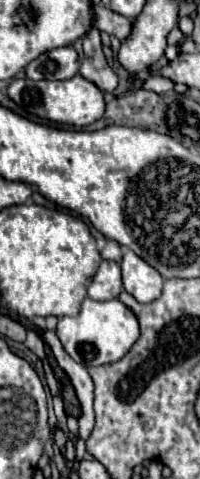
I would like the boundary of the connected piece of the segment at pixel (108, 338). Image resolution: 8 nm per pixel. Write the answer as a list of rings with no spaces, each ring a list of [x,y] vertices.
[[[86,297],[82,301],[82,311],[76,317],[60,317],[58,329],[56,329],[66,353],[78,361],[84,367],[92,365],[106,365],[120,361],[130,347],[140,337],[140,325],[138,317],[134,317],[134,311],[122,305],[118,299],[110,301],[94,301]]]

